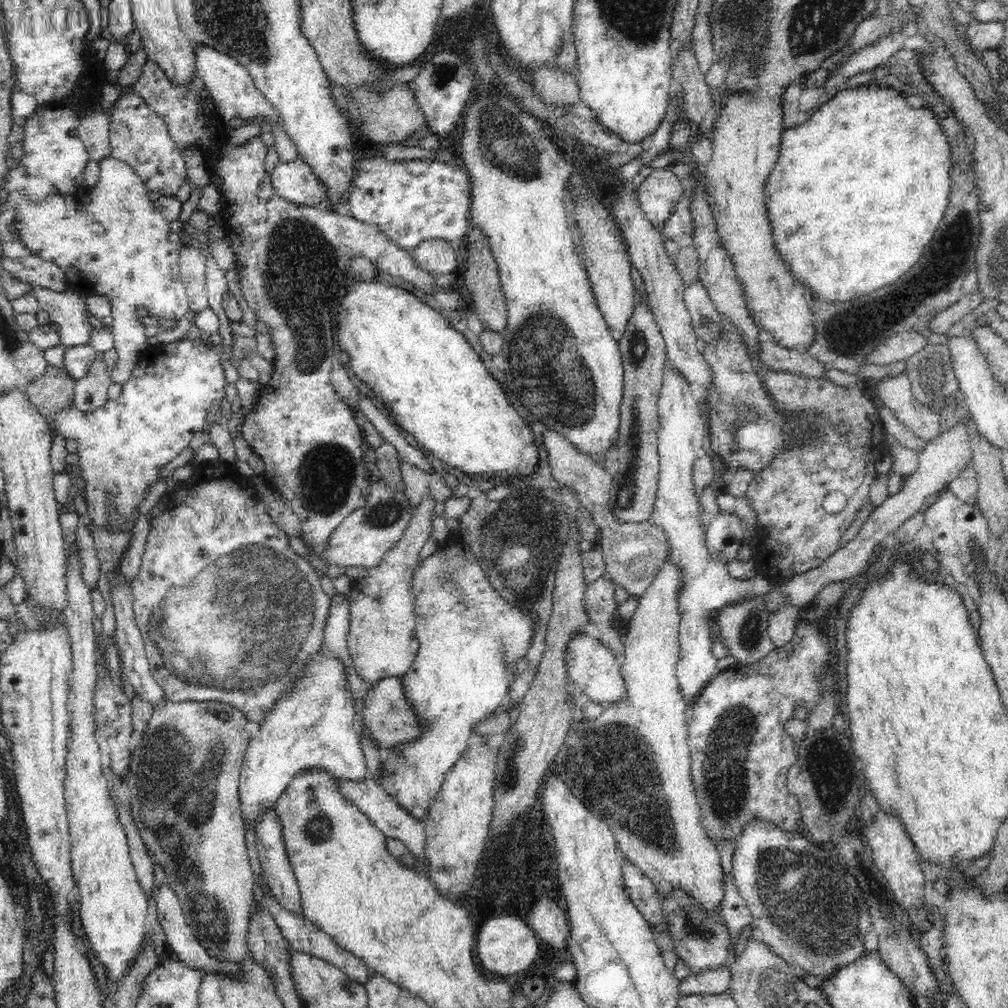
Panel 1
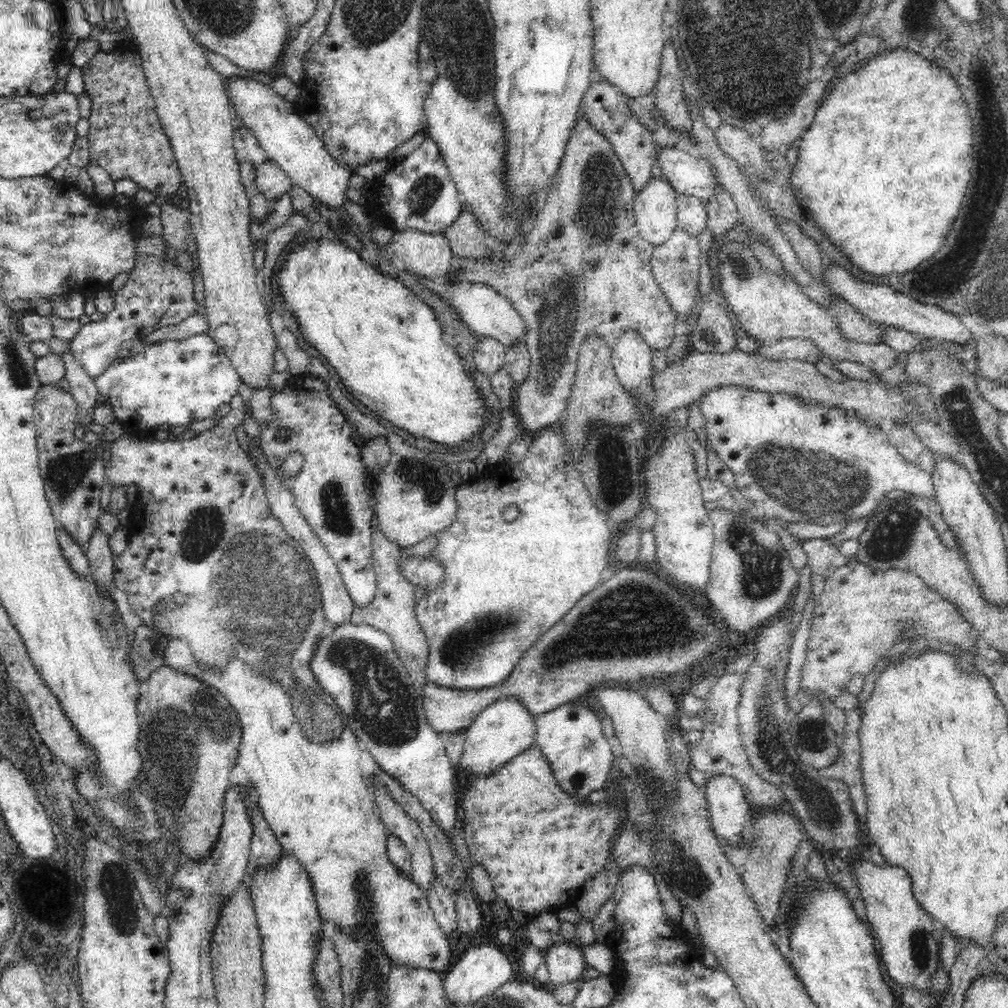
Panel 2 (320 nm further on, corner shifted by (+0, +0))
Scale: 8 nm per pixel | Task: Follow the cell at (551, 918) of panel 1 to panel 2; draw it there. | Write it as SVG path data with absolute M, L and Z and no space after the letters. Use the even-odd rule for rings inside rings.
M561 939L552 947L543 951L544 961L549 970L546 986L560 988L574 982L577 978L584 979L582 972L588 968L582 950L575 944L566 943Z

